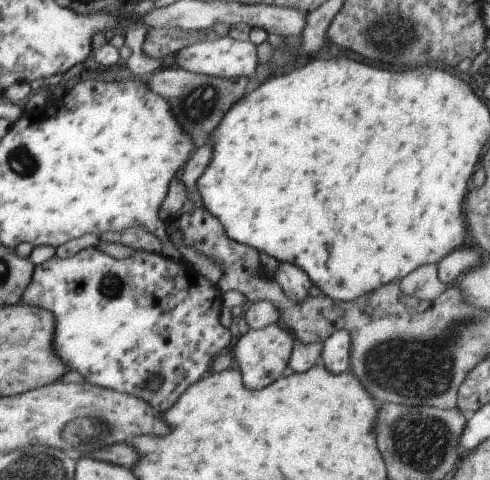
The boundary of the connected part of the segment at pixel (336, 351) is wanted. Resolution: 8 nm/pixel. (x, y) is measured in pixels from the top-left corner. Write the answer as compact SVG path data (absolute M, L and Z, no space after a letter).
M345 329L333 332L322 343L320 363L323 363L331 373L343 373L350 367L351 337Z

